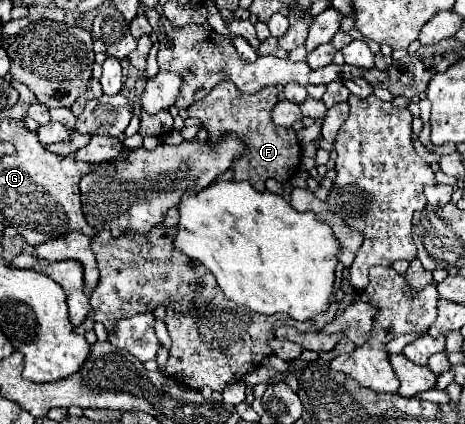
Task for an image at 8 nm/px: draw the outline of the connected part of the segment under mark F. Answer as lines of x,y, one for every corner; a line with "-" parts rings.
224,81
218,83
204,99
188,107
188,117
200,119
202,127
208,131
210,145
216,145
226,135
236,135
248,147
248,151
244,151
234,159
230,169
234,171
234,181
248,181
256,191
264,189
266,179
286,183
290,177
296,175
302,157
302,145
298,143
296,131
276,127
270,119
270,111
274,109
276,101
278,101
276,87
264,87
262,91
248,95
240,93
232,83

